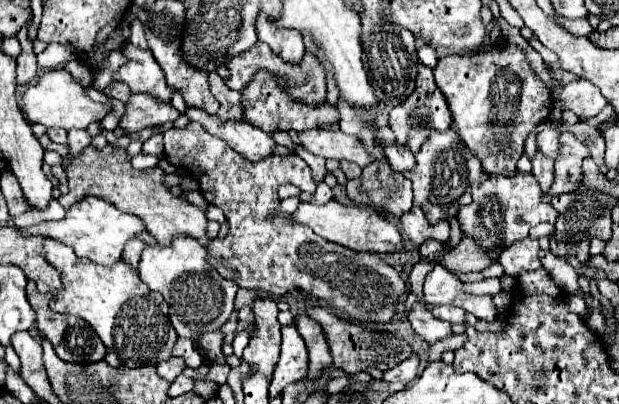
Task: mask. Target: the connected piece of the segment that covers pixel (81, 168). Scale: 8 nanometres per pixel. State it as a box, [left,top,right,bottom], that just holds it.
[58,145,212,247]

